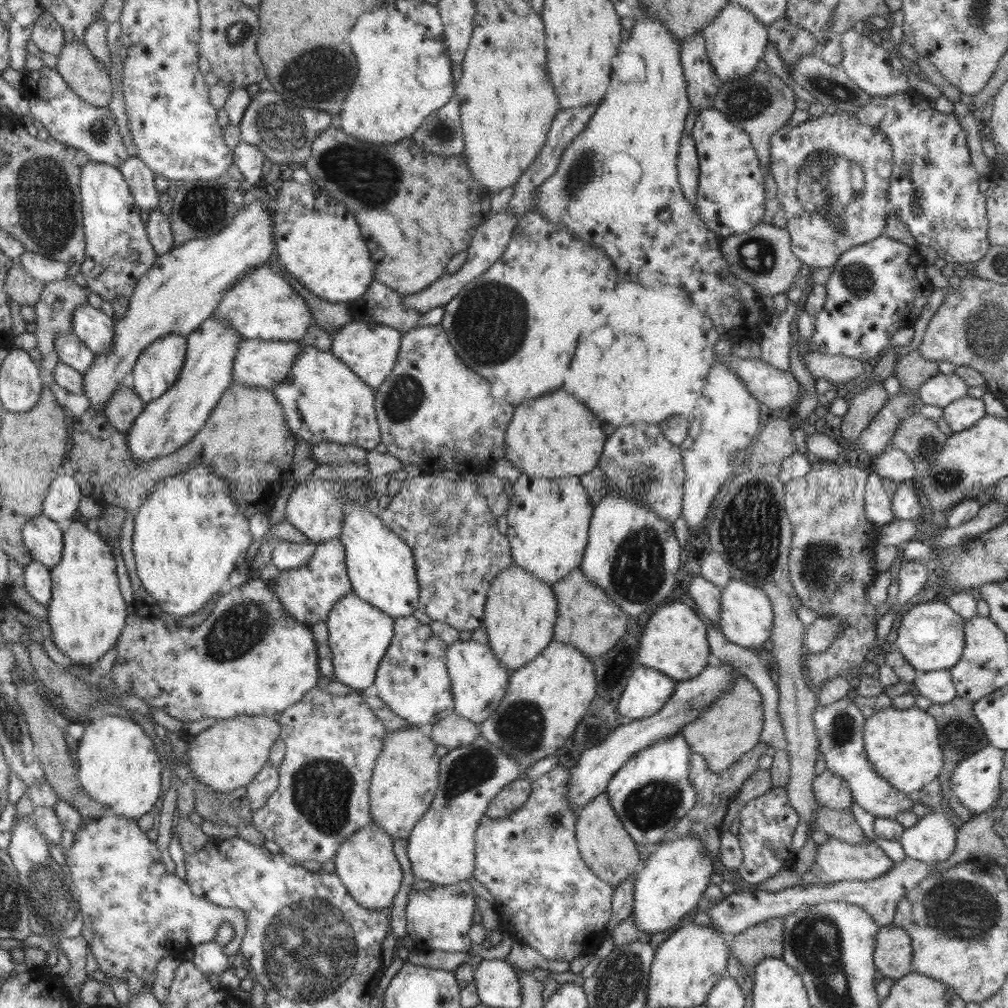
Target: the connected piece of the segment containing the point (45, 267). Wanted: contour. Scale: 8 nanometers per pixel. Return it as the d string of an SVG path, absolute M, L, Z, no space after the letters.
M30 250L23 252L18 263L22 265L22 268L28 274L31 274L34 278L46 284L69 277L69 266L66 263L59 260L50 260L50 257L36 254Z

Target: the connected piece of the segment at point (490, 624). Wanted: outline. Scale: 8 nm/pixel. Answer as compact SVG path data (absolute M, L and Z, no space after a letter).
M517 564L510 565L493 580L487 592L483 627L491 651L508 671L532 662L553 640L553 628L558 618L555 598L552 584L535 578Z

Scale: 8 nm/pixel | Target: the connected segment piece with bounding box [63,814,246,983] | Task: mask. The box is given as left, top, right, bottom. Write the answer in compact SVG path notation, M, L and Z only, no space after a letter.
M106 814L87 820L75 834L69 850L63 852L66 866L70 868L69 882L78 892L80 904L81 935L98 963L98 970L106 976L125 980L127 972L134 972L150 983L156 964L162 957L179 958L199 943L210 943L217 936L221 924L232 925L234 938L227 944L227 956L239 955L246 931L246 916L238 908L223 908L208 900L196 897L189 886L174 873L164 868L156 843L138 827L137 819L116 814Z

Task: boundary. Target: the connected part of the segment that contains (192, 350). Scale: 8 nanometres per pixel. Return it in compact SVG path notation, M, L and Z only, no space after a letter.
M213 316L187 336L185 361L178 378L165 394L145 405L133 428L126 433L133 460L148 461L171 455L202 430L224 391L231 387L233 362L242 341L237 330Z

